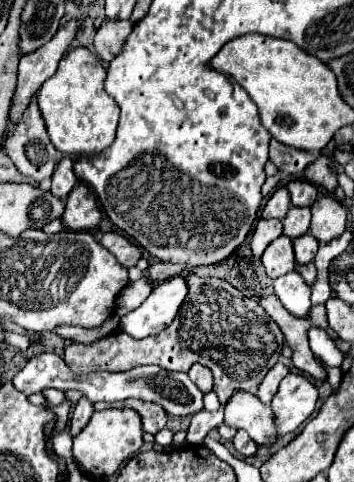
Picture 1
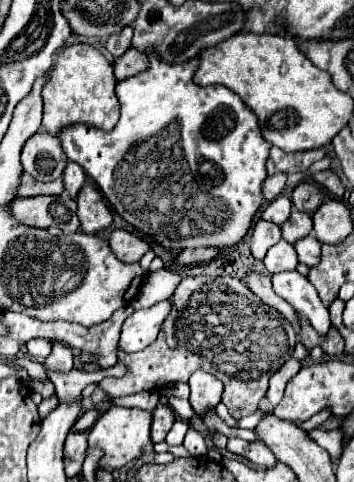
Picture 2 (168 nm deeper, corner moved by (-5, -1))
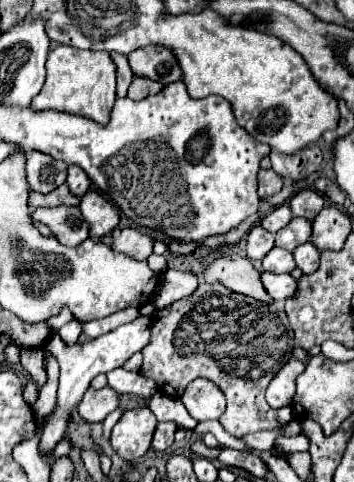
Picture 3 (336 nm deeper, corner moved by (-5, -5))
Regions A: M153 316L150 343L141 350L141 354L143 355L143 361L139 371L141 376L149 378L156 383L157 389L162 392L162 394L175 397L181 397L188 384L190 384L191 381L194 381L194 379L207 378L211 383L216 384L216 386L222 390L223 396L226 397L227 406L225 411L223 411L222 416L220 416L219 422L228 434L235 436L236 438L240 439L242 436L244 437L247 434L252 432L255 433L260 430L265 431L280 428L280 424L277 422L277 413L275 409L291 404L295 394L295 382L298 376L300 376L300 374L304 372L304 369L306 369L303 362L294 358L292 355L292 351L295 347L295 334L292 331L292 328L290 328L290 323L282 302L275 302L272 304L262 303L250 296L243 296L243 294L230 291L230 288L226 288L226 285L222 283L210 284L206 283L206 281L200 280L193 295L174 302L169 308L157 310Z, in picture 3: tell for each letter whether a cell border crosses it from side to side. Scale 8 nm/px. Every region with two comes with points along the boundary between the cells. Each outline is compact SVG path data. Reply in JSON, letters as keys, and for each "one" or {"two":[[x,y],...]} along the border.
{"A":{"two":[[293,357],[275,374],[265,390],[264,398],[270,406],[275,408]]}}

